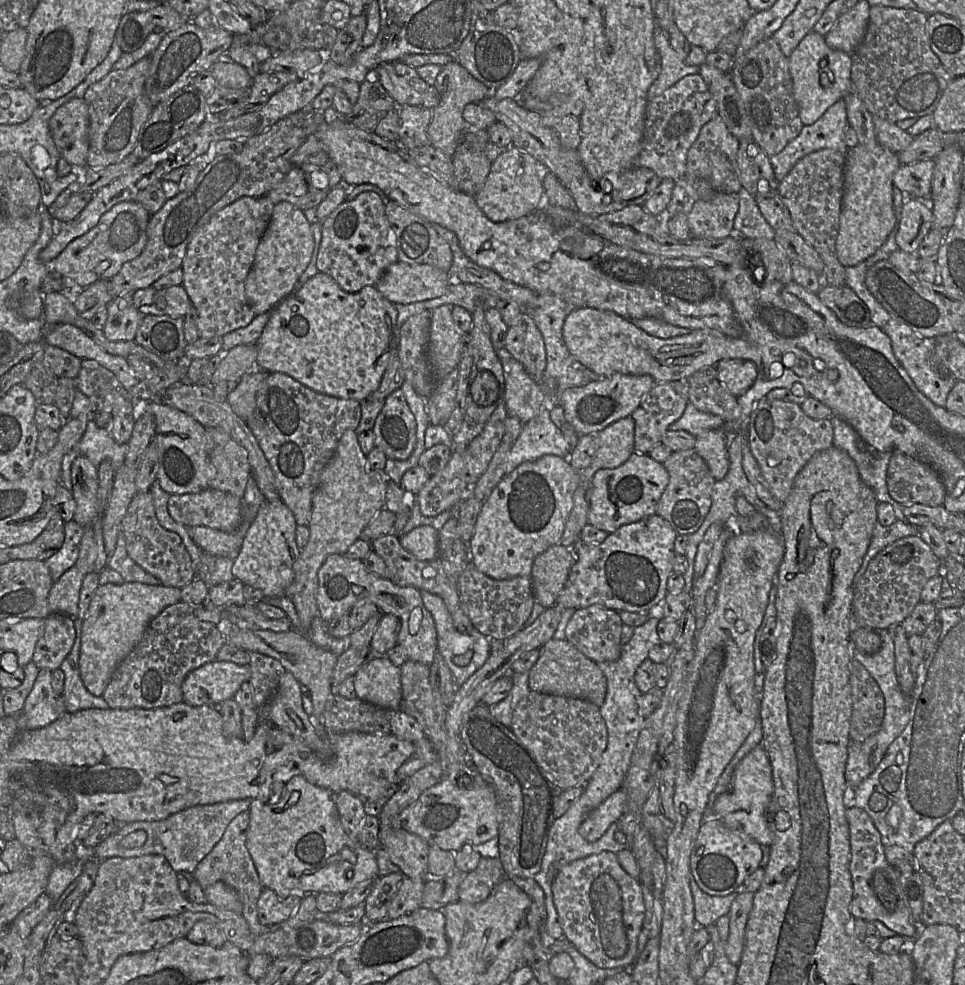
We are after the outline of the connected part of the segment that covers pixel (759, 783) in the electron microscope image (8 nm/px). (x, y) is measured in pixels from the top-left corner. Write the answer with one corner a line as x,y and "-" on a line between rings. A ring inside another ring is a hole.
760,744
752,749
736,766
729,789
719,795
707,811
707,806
704,811
704,821
707,818
719,818
727,827
732,829
740,829
746,835
750,836
761,846
771,846
772,833
768,827
765,817
765,809
768,805
770,797
773,793
772,768
768,755

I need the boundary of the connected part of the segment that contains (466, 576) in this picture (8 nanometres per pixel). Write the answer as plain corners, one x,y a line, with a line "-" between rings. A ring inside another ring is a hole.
472,561
459,576
458,592
461,606
473,626
490,640
503,640
520,631
535,602
530,577
496,580
478,571

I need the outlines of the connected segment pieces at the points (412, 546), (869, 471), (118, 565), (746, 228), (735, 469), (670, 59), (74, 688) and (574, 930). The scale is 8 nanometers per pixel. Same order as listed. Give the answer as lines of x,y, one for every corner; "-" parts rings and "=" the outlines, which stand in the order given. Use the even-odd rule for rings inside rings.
423,525
414,528
402,535
400,544
420,561
431,561
438,556
438,531
430,525
=
893,451
875,452
874,460
868,467
859,467
859,475
862,481
875,493
880,503
888,503
896,510
896,517
905,521
902,512
903,505
894,501
889,495
886,483
887,468
=
119,531
116,548
109,557
107,566
118,572
125,582
138,582
147,585
160,585
161,582
137,565
127,554
125,535
=
743,187
737,196
739,208
733,221
734,232
747,239
773,240
775,230
764,219
755,198
=
746,432
733,433
731,436
728,437
728,456
730,461
729,470
723,479
717,480
713,485
711,495
712,503
709,512
707,513
700,528
695,533
689,535
689,543
687,545
687,550
685,553
685,556
687,558
687,569
683,574
685,581
684,590
688,591
689,593
691,593
692,586
694,584
694,561
700,542
703,540
706,531
712,524
714,523
730,524
732,519
738,515
736,509
736,501
738,497
740,496
744,497
749,503
751,503
755,507
757,511
761,512
768,519
771,531
777,534
781,534
780,511
774,511
770,509
768,506
766,506
764,502
760,500
760,498
755,492
754,487
749,483
747,476
744,472
742,465
743,460
742,446
745,435
=
657,19
656,24
654,41
661,57
661,71
648,89
648,100
662,94
685,76
699,73
698,66
688,65
679,58
670,45
668,33
658,25
=
72,617
76,629
76,639
71,652
61,664
65,673
65,686
62,693
67,712
77,712
87,709
108,709
109,705
102,696
92,695
84,686
79,671
79,656
82,636
82,620
=
603,851
566,864
553,880
552,892
564,936
591,963
603,969
635,963
638,937
645,917
643,892
639,881
623,869
616,853

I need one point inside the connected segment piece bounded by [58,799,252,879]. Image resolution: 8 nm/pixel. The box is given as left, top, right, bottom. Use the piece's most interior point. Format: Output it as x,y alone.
184,838

